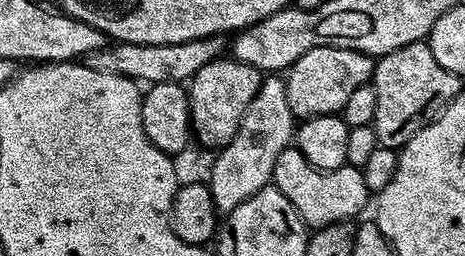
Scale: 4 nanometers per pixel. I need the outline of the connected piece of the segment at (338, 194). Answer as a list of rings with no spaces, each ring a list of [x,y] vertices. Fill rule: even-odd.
[[[294,145],[285,147],[277,158],[272,185],[284,193],[288,201],[292,201],[292,209],[296,209],[302,222],[310,229],[353,220],[353,215],[360,214],[366,202],[372,199],[372,193],[368,185],[364,185],[364,177],[359,168],[347,165],[340,169],[321,171],[313,167],[304,153],[300,153]]]

